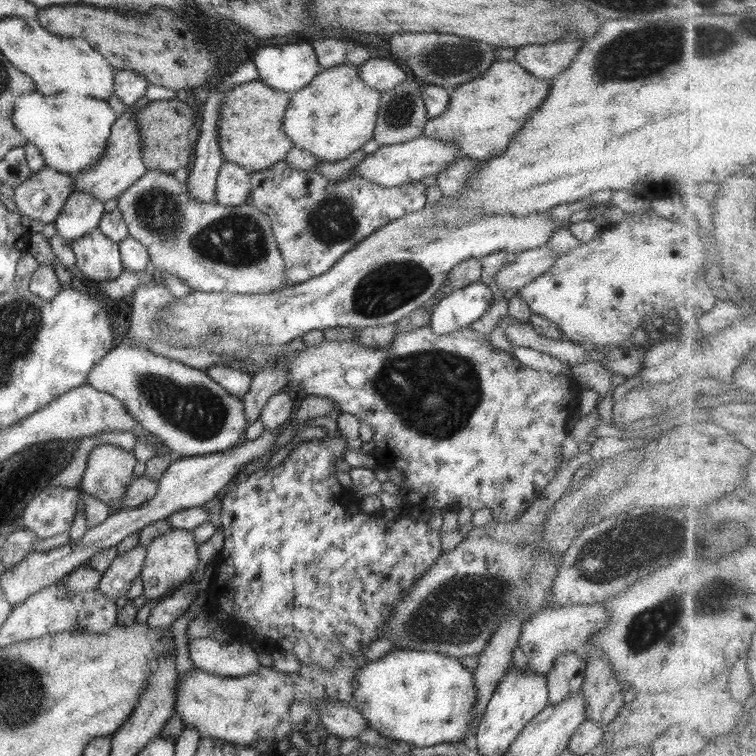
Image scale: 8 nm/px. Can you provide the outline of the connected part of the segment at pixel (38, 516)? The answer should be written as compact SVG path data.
M44 488L30 501L24 526L40 540L67 532L74 522L79 494L76 488Z

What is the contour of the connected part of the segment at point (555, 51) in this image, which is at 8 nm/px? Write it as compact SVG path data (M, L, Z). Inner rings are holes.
M584 39L530 44L517 48L514 60L534 78L552 81L557 74L571 66L583 44Z

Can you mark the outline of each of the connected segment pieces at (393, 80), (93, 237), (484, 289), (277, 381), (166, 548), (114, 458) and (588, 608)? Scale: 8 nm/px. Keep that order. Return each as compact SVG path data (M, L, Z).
M372 57L359 65L358 76L366 86L378 92L392 90L410 77L406 69L399 63L382 57Z
M98 229L73 241L71 248L76 257L74 269L92 281L110 281L124 271L119 244Z
M481 281L453 290L434 306L429 327L440 337L470 326L486 312L493 294L494 289Z
M272 363L260 368L251 379L251 389L241 398L245 404L247 421L258 420L268 399L285 387L289 370L284 363Z
M170 529L158 535L146 549L145 559L139 574L144 586L144 596L149 601L157 601L176 588L176 584L184 582L192 576L198 564L198 547L192 531L186 529Z
M108 443L98 445L88 454L80 490L87 496L106 502L112 512L120 511L124 493L136 477L133 473L136 463L137 460L132 451Z
M604 605L548 606L538 609L529 619L523 621L521 633L512 653L511 664L527 672L547 674L553 662L563 654L581 654L591 634L598 632L608 621L610 615Z

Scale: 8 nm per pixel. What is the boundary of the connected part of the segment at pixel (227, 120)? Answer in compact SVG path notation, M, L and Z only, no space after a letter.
M260 80L242 83L225 93L226 98L221 104L217 122L219 149L225 161L242 166L250 173L284 161L294 147L294 143L282 130L282 121L286 107L290 104L291 93L274 90Z

